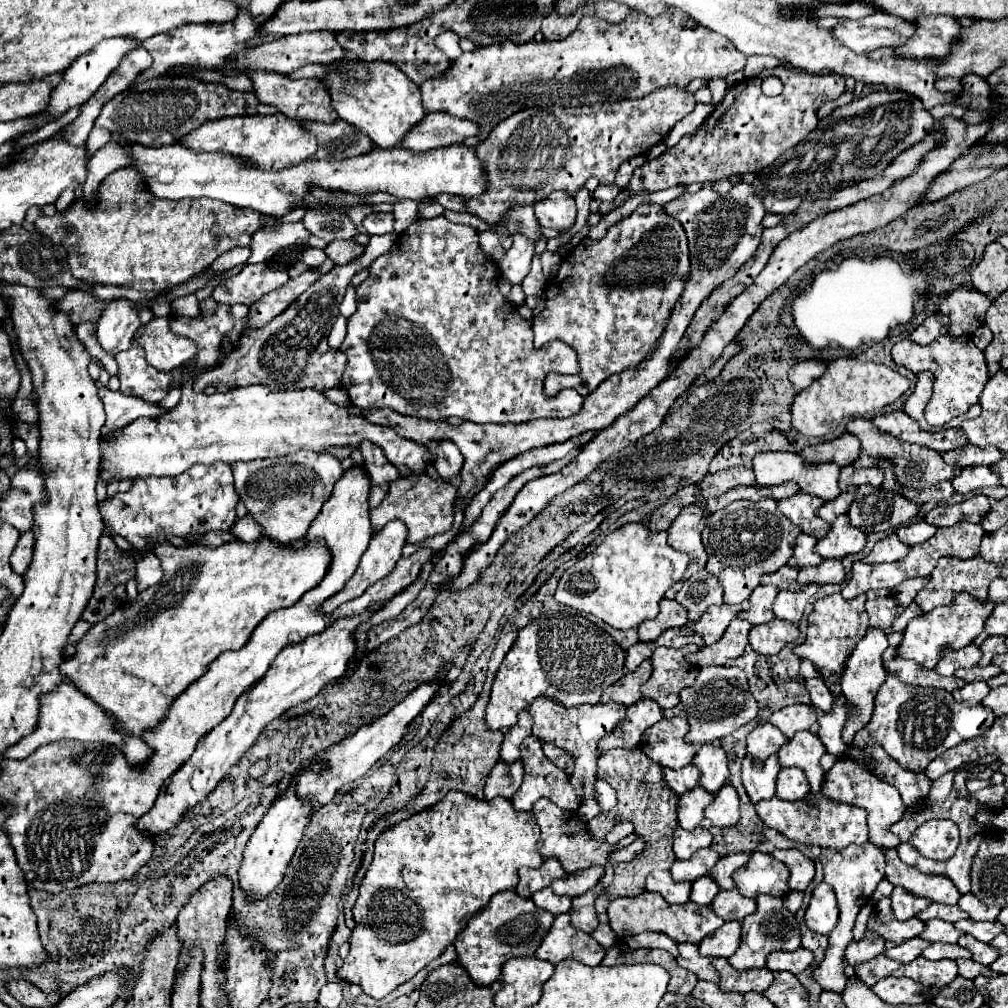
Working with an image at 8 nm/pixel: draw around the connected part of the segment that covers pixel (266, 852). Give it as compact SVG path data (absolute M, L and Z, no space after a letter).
M287 789L281 797L273 801L267 815L261 819L259 827L253 831L245 851L243 861L239 867L239 887L249 903L257 903L265 899L283 879L285 869L295 853L295 847L299 845L299 839L303 837L303 829L309 823L309 807L307 803L299 801L293 793L293 789Z

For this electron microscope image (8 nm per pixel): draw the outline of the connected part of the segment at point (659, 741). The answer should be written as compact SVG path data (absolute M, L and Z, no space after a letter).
M685 717L661 719L643 733L641 749L661 767L683 769L695 755L693 745L683 739L687 731L689 725Z

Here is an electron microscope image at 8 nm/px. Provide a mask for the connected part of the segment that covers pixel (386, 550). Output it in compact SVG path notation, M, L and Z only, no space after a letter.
M389 521L389 523L385 523L385 525L371 537L369 549L363 553L361 563L359 563L355 575L345 583L345 587L343 587L339 593L335 593L331 599L327 599L327 601L323 603L323 613L329 617L335 607L339 607L339 605L345 603L345 601L357 599L359 595L363 595L363 591L365 591L369 585L377 583L377 581L383 579L385 575L389 575L389 573L393 571L395 563L397 563L399 557L401 557L401 549L403 549L403 545L405 545L405 539L407 539L407 525L403 525L403 521Z

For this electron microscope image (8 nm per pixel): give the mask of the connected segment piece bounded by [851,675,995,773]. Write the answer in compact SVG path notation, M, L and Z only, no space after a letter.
M887 675L875 697L873 717L859 733L855 733L851 747L863 749L871 743L879 743L903 769L919 773L925 771L927 765L947 749L959 745L961 741L983 735L993 721L993 711L981 703L957 703L949 691L915 687L903 683L897 679L897 675Z

